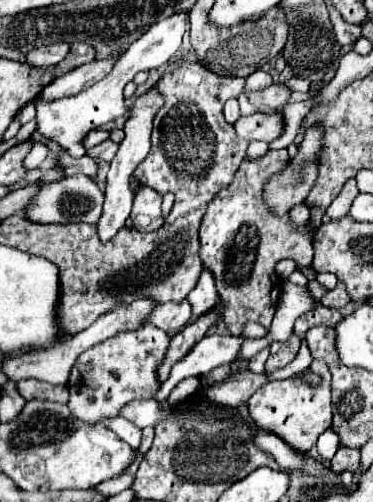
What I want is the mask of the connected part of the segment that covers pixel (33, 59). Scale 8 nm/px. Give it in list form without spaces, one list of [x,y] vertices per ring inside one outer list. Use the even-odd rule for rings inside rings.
[[[66,41],[52,43],[52,45],[42,45],[42,47],[32,49],[32,51],[27,54],[26,61],[36,67],[54,66],[66,57],[66,53],[68,53],[69,50],[70,44],[66,43]]]

